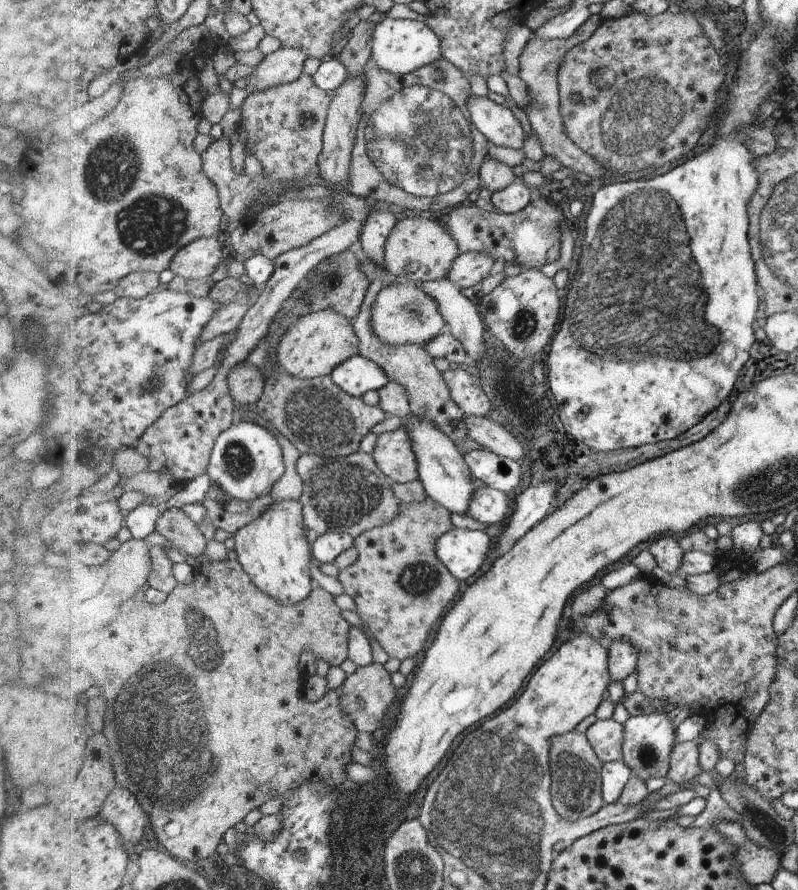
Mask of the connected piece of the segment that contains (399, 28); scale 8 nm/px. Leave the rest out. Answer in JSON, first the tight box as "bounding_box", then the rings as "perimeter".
{"bounding_box":[369,17,442,75],"perimeter":[[[386,17],[376,23],[369,38],[370,61],[379,69],[389,73],[406,75],[442,58],[440,42],[436,34],[423,22],[409,19],[392,19]]]}

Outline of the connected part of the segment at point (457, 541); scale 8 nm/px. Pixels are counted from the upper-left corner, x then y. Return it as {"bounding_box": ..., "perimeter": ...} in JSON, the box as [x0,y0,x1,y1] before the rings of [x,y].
{"bounding_box":[436,527,490,582],"perimeter":[[[454,527],[453,531],[445,532],[441,536],[436,551],[442,564],[462,582],[482,568],[490,552],[490,538],[482,529]]]}

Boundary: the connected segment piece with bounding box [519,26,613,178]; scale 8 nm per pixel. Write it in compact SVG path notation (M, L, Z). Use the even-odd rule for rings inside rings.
M582 26L574 36L567 39L543 39L531 38L525 45L519 56L519 77L526 83L531 103L524 109L531 124L531 130L538 134L545 156L557 158L564 167L572 168L576 173L584 172L585 175L598 178L610 178L612 170L602 167L600 163L579 146L576 146L568 135L564 135L565 126L560 112L559 84L557 83L557 72L565 54L574 48L580 40L578 38L589 38L596 30L596 26Z

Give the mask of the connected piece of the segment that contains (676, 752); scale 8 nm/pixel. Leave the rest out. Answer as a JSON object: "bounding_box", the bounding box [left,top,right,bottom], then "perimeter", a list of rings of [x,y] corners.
{"bounding_box":[666,741,702,783],"perimeter":[[[684,741],[674,746],[666,776],[669,782],[686,783],[702,772],[699,767],[699,745],[696,741]]]}

